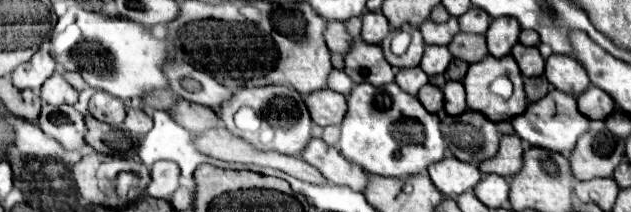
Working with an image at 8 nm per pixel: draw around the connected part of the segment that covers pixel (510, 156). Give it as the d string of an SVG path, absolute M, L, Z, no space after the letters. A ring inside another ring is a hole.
M505 135L501 139L501 147L497 157L483 161L479 165L481 173L495 173L501 177L513 177L523 167L523 147L517 135Z

